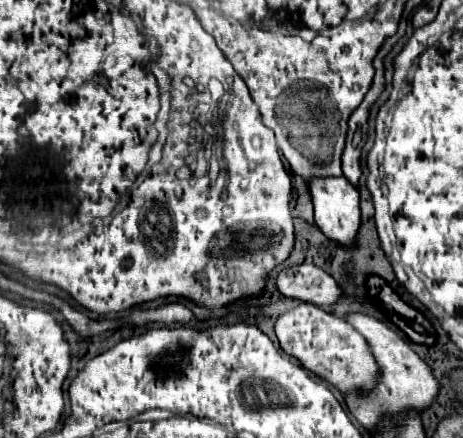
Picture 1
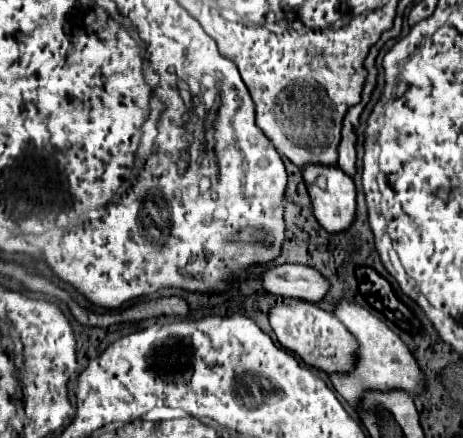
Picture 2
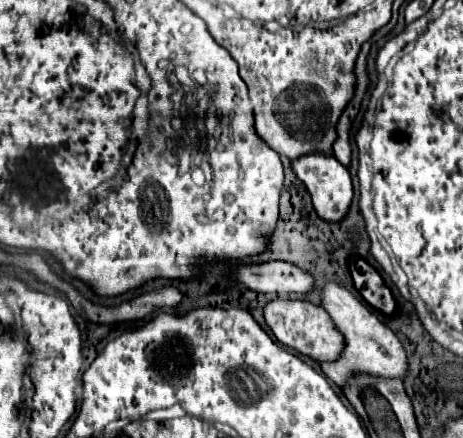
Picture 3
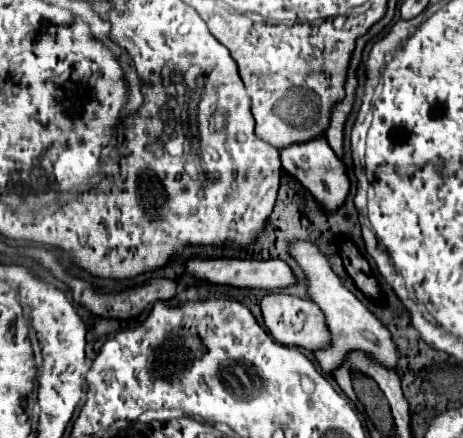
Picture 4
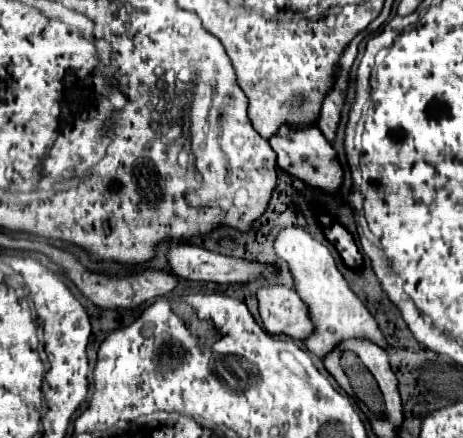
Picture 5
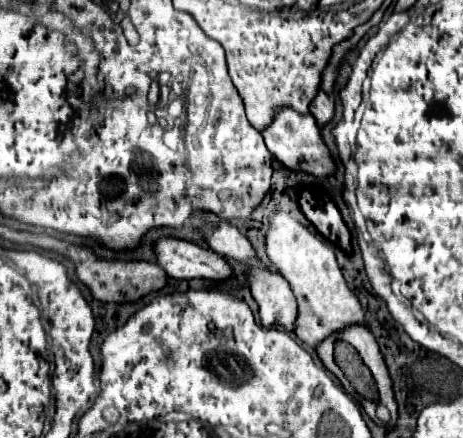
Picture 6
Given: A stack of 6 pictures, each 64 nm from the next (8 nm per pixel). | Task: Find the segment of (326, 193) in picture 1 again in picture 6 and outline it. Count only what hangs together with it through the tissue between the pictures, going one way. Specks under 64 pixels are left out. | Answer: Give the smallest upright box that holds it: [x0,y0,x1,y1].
[260,106,334,176]

